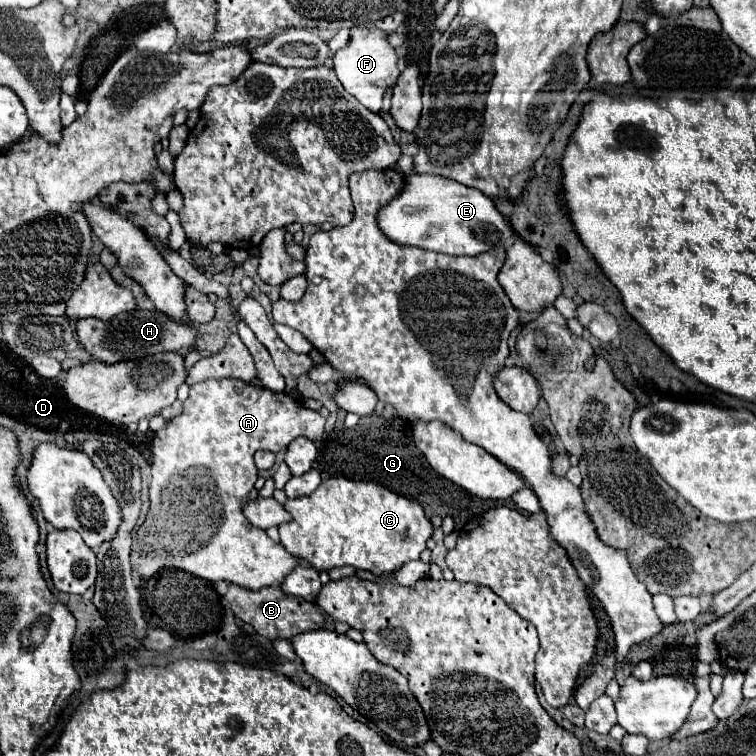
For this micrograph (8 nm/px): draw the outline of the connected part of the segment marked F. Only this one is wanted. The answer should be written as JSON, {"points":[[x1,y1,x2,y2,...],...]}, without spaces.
{"points":[[353,27,347,47,339,49,333,55,333,69,345,91,351,93,361,105,365,105,373,113,379,113,381,109,383,89,389,89,401,73,395,49,389,45,385,31,375,27]]}

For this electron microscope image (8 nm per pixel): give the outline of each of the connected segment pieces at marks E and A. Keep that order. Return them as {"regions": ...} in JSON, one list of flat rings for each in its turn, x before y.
{"regions":[[[437,175,407,177,405,189,381,209,379,227,395,243,469,257,487,253,493,245,505,247,513,235,513,229,485,193]],[[207,379,191,385,191,393,183,403,183,413,155,433,153,465,151,465,151,509,139,533,133,537,131,565,143,575,151,577,161,567,177,567,207,581,229,581,245,589,261,589,267,585,281,585,281,581,297,569,301,559,291,555,281,543,273,543,267,533,253,527,241,513,241,501,251,493,257,481,257,467,253,453,257,449,281,451,295,437,321,439,325,419,285,393,253,387,239,379]]]}

